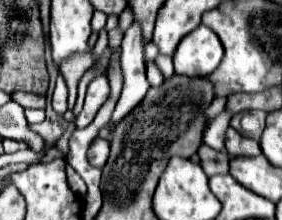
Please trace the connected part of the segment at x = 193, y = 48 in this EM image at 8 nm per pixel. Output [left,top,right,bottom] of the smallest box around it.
[173,24,223,76]

